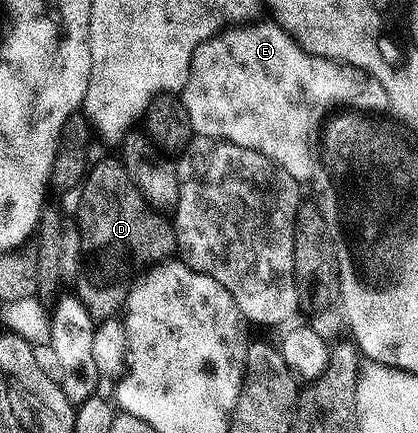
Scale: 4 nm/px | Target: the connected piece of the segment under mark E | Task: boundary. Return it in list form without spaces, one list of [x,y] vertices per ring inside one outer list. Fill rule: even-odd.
[[[251,20],[249,23],[233,24],[222,32],[210,37],[206,42],[200,43],[200,47],[196,47],[196,51],[192,55],[192,63],[190,64],[190,74],[186,80],[186,85],[182,88],[181,98],[184,107],[188,111],[188,119],[192,123],[195,134],[199,137],[214,137],[218,141],[227,141],[228,143],[236,143],[240,147],[248,147],[252,151],[256,151],[260,155],[264,155],[274,165],[279,165],[286,170],[288,175],[292,175],[292,179],[299,183],[305,183],[306,180],[315,176],[314,167],[314,151],[312,148],[312,138],[314,130],[318,127],[318,120],[334,108],[335,105],[350,103],[354,101],[356,91],[366,82],[366,74],[358,69],[354,69],[350,65],[344,65],[337,61],[329,61],[326,57],[317,57],[308,51],[304,51],[290,36],[283,31],[273,20],[266,21]]]

